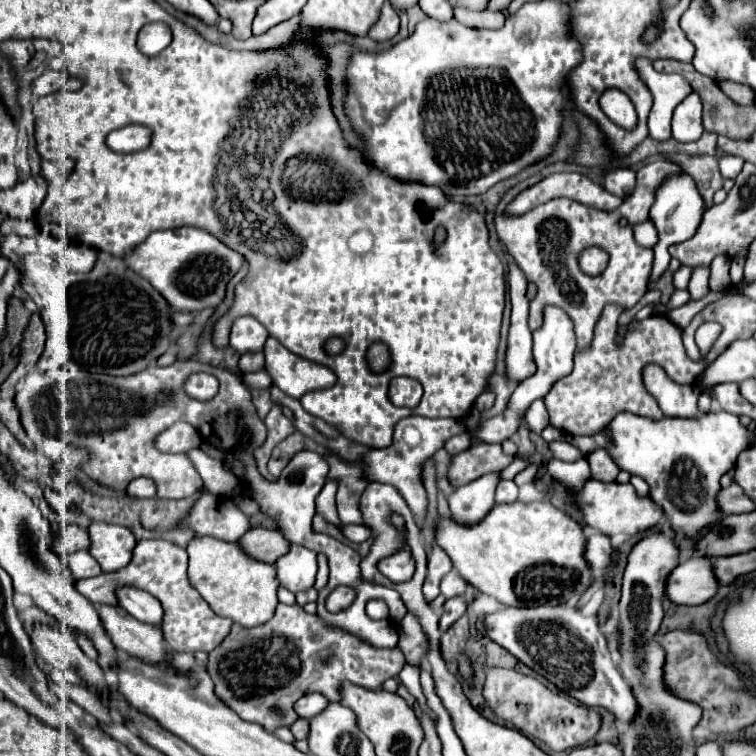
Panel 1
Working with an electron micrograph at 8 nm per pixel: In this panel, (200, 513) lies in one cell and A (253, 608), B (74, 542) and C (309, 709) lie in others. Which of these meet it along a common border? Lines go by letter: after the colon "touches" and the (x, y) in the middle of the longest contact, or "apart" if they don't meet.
A: touches (216, 539)
B: apart
C: apart

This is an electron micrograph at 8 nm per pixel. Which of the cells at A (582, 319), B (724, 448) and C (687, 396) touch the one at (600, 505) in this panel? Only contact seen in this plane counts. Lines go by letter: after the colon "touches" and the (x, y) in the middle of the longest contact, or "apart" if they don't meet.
A: apart
B: touches (658, 505)
C: apart

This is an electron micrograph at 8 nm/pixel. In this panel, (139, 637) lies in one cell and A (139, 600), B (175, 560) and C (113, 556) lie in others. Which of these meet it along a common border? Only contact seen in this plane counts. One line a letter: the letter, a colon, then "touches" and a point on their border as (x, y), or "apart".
A: touches (137, 619)
B: touches (162, 639)
C: apart

